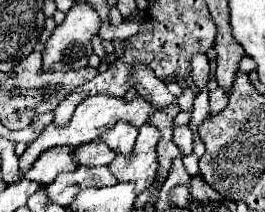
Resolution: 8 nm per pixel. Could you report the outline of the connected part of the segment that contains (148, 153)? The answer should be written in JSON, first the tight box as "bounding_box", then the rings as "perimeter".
{"bounding_box":[110,126,160,194],"perimeter":[[[142,126],[136,138],[134,150],[128,156],[116,156],[110,162],[110,172],[118,182],[134,182],[136,194],[142,194],[154,180],[158,170],[156,160],[156,144],[160,140],[160,130],[154,126]]]}

